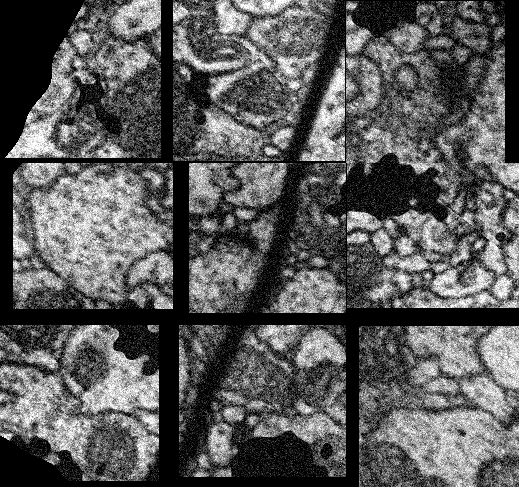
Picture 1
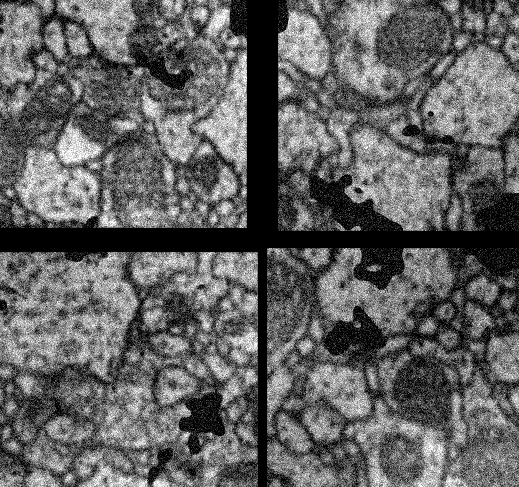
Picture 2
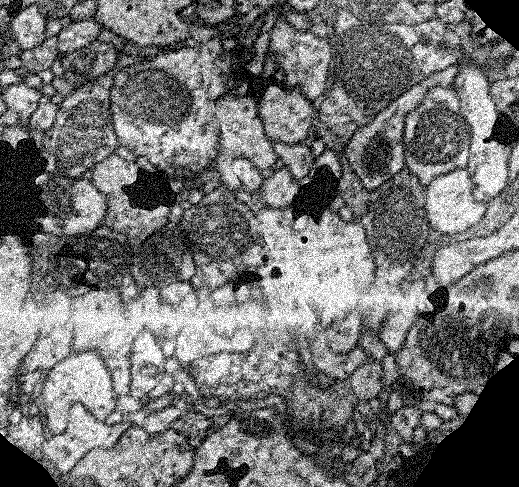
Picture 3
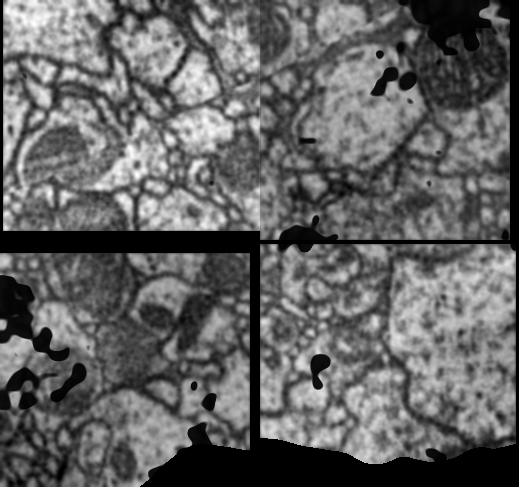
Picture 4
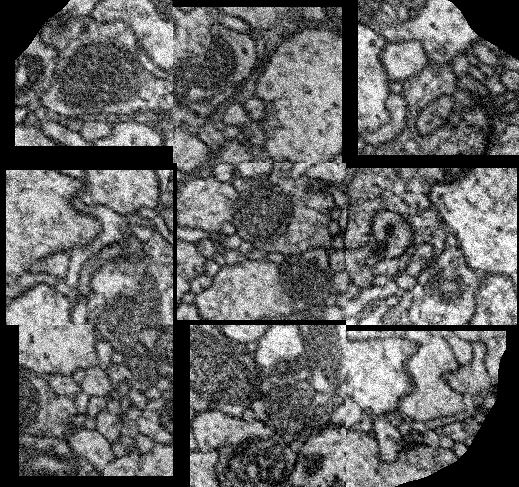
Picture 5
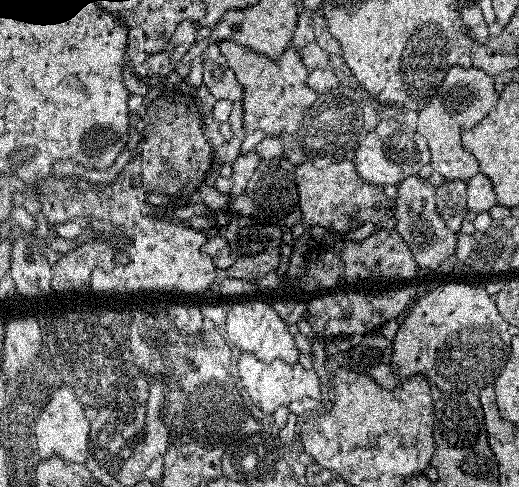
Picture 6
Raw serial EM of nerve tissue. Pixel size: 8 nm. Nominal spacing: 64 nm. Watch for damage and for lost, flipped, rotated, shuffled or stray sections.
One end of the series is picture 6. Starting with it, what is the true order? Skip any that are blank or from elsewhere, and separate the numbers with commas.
6, 3, 1, 2, 5, 4

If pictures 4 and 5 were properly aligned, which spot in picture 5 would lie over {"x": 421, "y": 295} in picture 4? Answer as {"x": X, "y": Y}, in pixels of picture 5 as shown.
{"x": 475, "y": 209}

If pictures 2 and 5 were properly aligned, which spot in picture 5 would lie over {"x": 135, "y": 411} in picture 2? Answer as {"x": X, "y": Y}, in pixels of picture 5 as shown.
{"x": 392, "y": 189}

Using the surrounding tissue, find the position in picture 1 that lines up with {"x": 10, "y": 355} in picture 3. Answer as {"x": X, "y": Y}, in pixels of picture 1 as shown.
{"x": 497, "y": 428}

